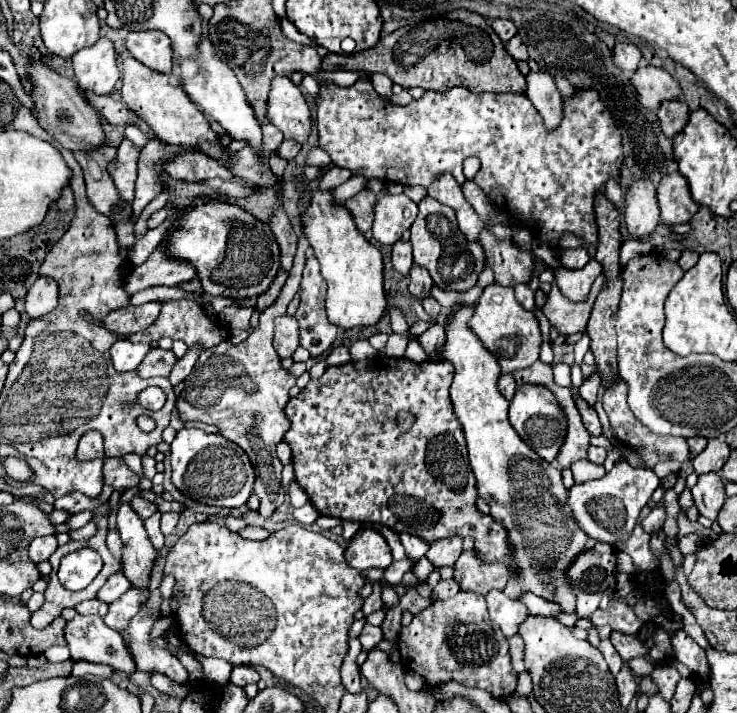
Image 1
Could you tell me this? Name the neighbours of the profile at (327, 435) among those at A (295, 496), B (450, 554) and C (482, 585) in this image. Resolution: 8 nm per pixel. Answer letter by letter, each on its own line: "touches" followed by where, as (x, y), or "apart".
A: touches (303, 489)
B: touches (447, 537)
C: touches (492, 562)

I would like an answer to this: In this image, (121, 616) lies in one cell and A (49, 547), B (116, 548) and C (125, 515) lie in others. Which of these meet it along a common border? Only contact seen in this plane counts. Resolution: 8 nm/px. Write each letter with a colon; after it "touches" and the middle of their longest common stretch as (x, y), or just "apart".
A: apart
B: apart
C: touches (139, 587)

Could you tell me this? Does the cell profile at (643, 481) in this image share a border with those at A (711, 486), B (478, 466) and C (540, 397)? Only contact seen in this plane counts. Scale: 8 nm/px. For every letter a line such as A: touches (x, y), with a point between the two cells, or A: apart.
A: apart
B: touches (574, 518)
C: apart

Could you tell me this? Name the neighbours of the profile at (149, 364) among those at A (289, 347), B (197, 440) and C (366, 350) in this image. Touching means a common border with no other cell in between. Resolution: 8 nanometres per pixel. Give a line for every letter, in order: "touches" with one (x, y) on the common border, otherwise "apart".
A: apart
B: apart
C: apart

